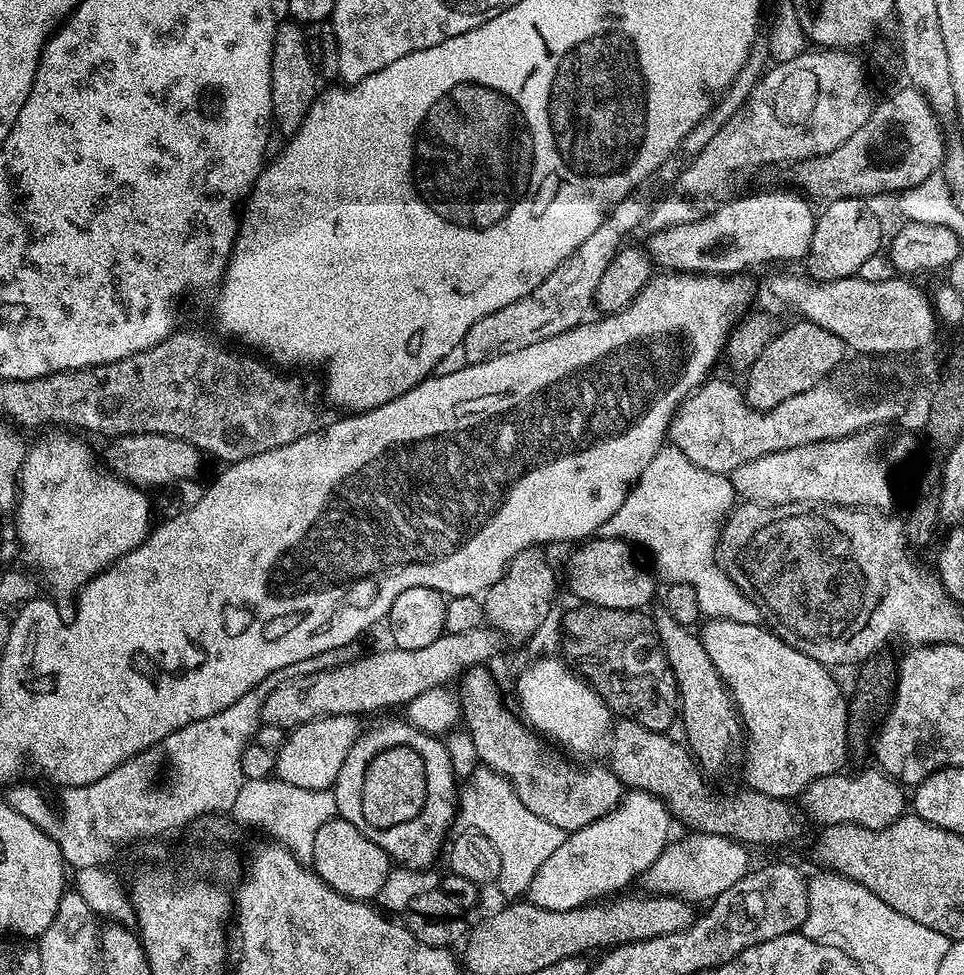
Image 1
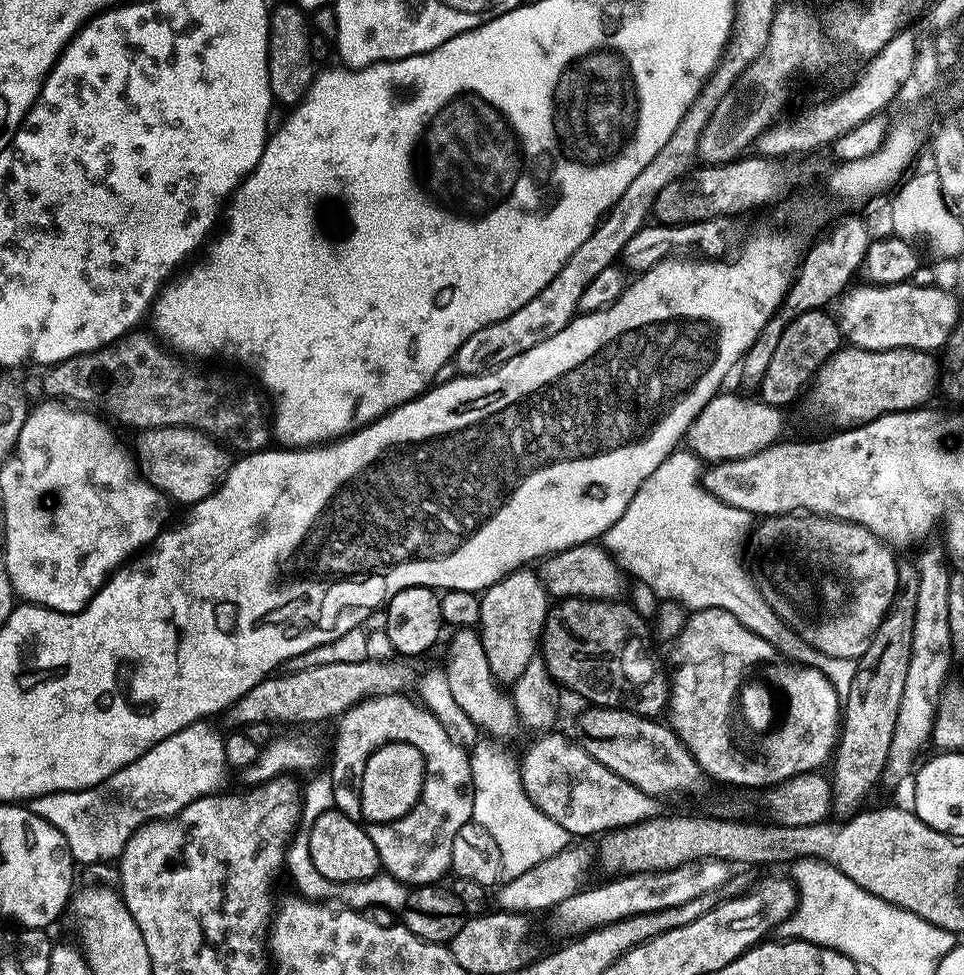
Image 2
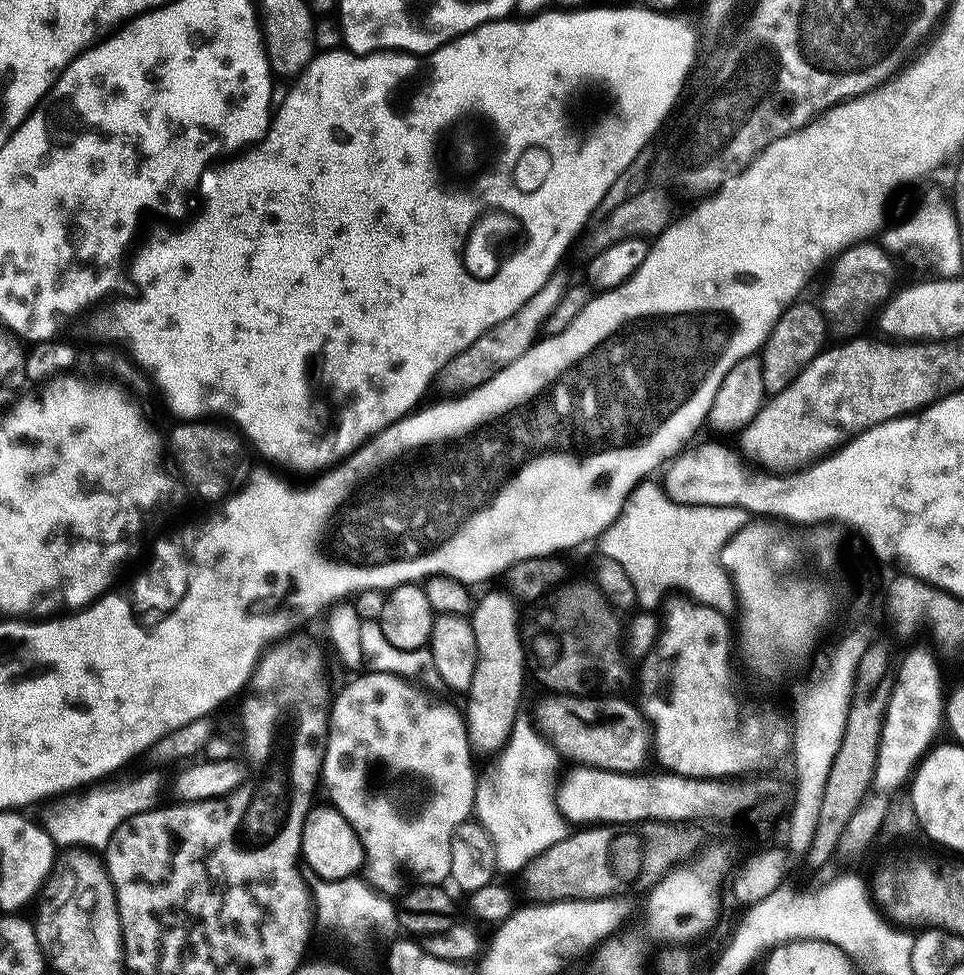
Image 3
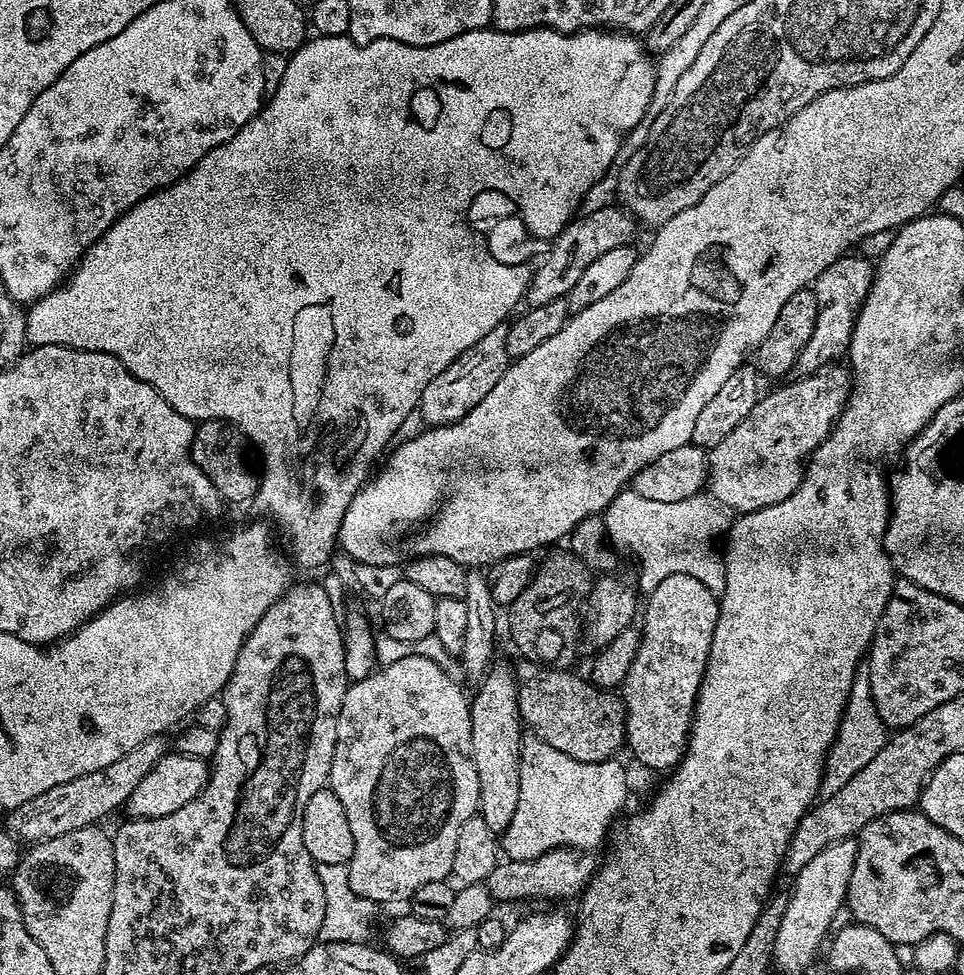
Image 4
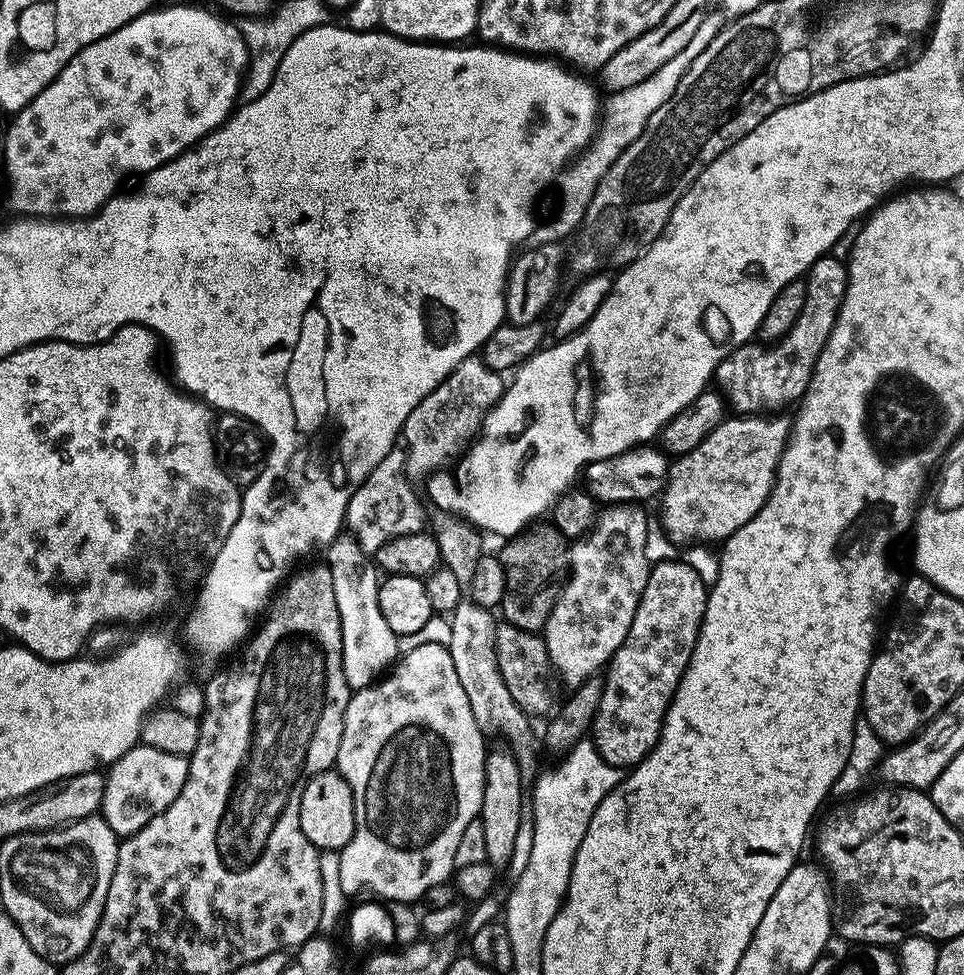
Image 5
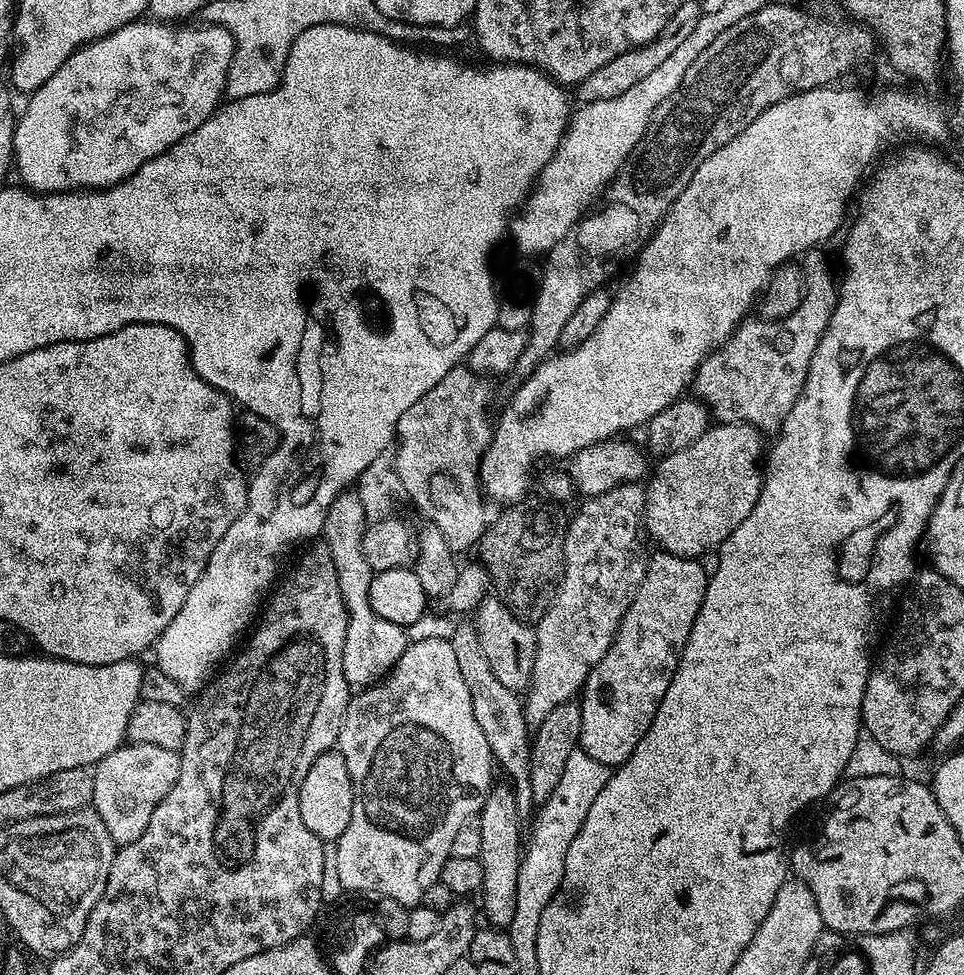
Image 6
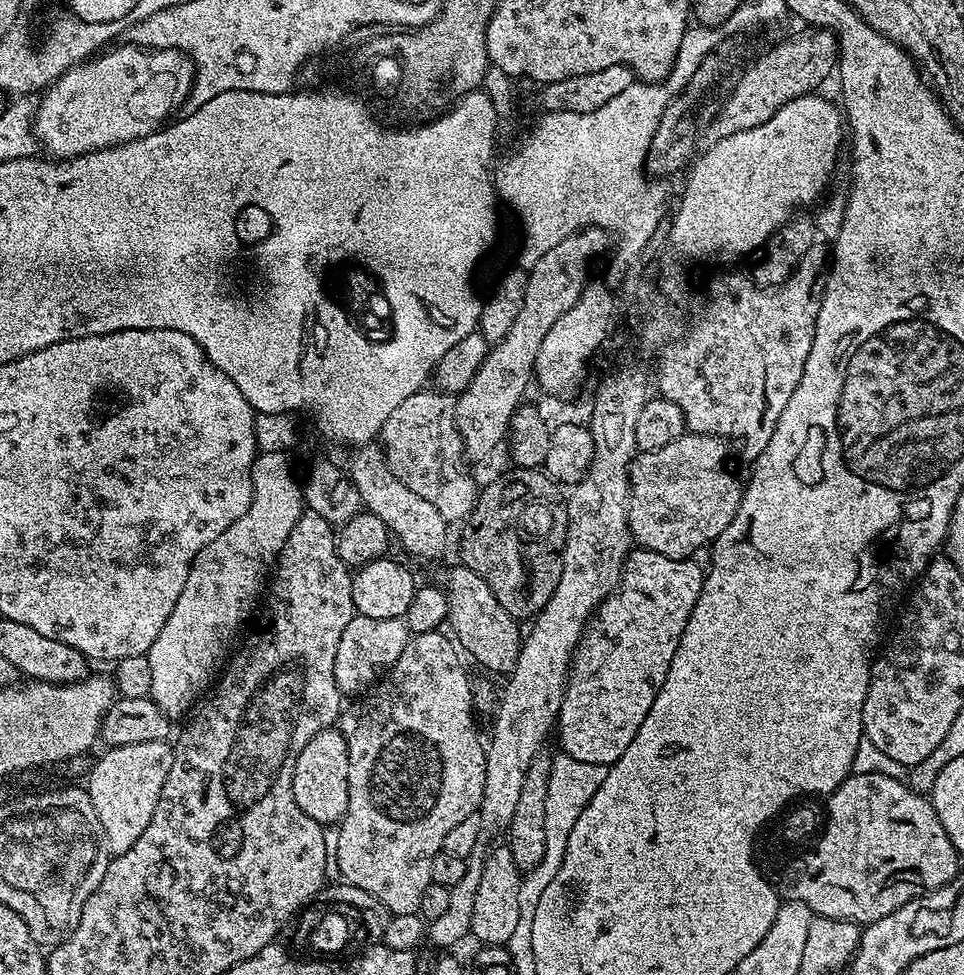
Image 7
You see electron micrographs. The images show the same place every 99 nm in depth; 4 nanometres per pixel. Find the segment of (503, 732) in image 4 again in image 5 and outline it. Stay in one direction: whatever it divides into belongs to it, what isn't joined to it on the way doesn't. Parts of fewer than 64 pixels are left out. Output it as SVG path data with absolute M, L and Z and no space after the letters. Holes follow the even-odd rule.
M503 747L487 753L484 758L484 789L479 819L486 837L487 863L493 866L504 866L513 853L517 840L518 825L521 823L522 810L526 806L526 783L520 777L520 767L511 753Z

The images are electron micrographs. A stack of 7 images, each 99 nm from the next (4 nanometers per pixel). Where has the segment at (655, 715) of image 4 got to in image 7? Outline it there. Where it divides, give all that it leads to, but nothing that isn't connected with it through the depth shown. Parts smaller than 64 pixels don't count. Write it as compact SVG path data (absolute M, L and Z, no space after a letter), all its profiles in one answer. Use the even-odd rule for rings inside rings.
M647 550L629 552L619 588L596 609L572 655L568 687L564 689L558 721L563 755L578 758L578 762L611 766L618 758L622 758L622 754L626 754L626 746L634 742L638 726L642 726L650 706L654 706L658 690L662 690L662 682L666 682L670 662L674 662L674 650L678 650L682 642L686 622L690 622L704 578L705 573L692 558L671 560Z

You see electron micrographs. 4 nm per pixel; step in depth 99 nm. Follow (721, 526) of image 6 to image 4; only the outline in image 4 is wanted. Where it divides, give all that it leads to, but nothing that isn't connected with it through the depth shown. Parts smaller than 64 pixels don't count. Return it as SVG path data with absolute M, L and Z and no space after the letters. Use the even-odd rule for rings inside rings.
M829 366L809 376L789 379L784 382L789 384L774 389L769 396L768 393L761 395L754 410L750 410L750 414L746 414L746 418L742 418L742 422L738 422L738 426L730 430L730 435L722 438L722 442L718 442L718 446L707 453L706 488L707 491L712 491L710 496L713 501L733 513L743 514L774 506L790 498L790 494L798 490L808 457L832 433L832 425L842 414L845 404L848 403L848 393L852 391L849 369L844 366L836 367L840 366Z

